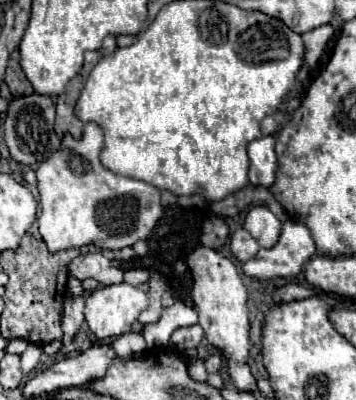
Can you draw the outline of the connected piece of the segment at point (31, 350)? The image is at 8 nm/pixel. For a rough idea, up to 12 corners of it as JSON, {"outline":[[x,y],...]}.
{"outline":[[35,344],[21,354],[21,370],[33,372],[41,348]]}

